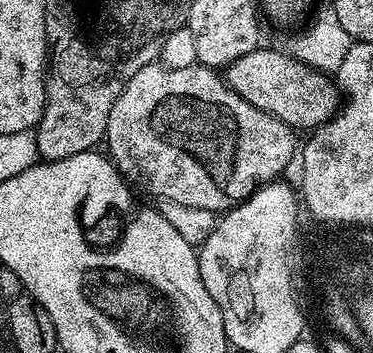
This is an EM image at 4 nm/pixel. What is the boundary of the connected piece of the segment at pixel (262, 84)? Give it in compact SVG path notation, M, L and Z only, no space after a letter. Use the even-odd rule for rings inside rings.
M264 48L252 50L224 67L223 77L235 93L247 100L247 104L255 104L255 108L283 120L298 131L309 132L324 126L339 109L339 90L334 79L328 73L314 70L289 52L283 54L279 50Z

